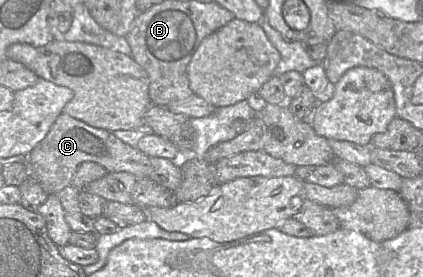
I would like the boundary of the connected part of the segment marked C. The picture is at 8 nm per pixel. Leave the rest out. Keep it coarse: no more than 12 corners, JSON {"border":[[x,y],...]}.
{"border":[[65,113],[26,157],[47,194],[71,185],[78,166],[137,179],[150,157],[110,131]]}

